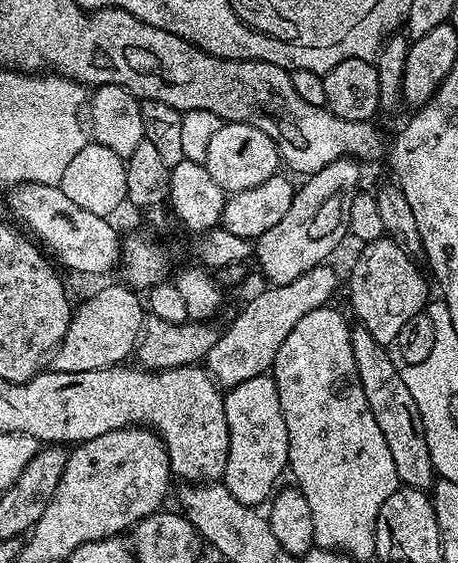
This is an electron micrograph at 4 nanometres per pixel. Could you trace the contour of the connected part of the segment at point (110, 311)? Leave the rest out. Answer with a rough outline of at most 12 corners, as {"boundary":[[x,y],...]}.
{"boundary":[[120,284],[78,303],[50,369],[93,372],[136,353],[144,299]]}

